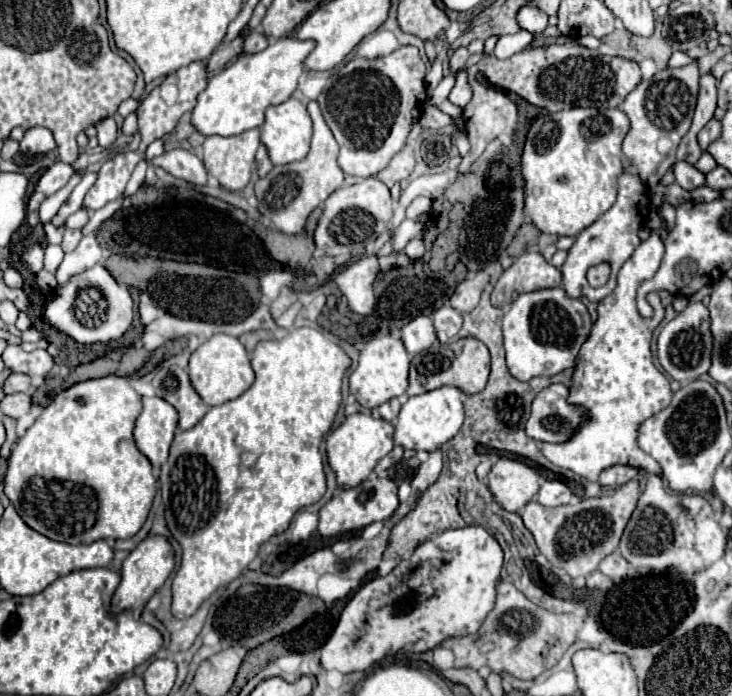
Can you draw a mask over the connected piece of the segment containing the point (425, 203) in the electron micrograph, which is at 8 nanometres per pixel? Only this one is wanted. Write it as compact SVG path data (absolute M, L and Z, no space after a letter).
M418 196L410 202L410 206L406 208L406 216L412 220L418 220L422 216L426 216L432 210L432 200L426 196Z

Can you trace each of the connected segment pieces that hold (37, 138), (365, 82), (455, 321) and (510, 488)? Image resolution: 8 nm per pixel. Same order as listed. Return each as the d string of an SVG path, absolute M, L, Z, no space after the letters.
M34 126L34 128L28 128L24 138L20 140L20 150L24 154L46 154L50 150L56 148L56 142L54 142L54 136L50 134L50 130L42 128L42 126Z
M400 46L380 58L352 58L346 62L334 82L318 96L326 124L338 146L338 164L352 176L376 176L404 148L414 122L426 102L426 66L416 46Z
M442 306L440 310L436 310L432 314L434 326L438 332L444 332L448 338L456 336L462 328L462 314L458 310L454 310L452 306Z
M500 458L488 474L488 488L504 510L516 512L538 494L538 478L538 472L524 462Z

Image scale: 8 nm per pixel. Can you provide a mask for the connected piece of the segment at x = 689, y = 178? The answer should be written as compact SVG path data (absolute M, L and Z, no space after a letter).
M676 162L676 166L674 166L674 176L676 176L676 182L678 182L684 190L692 190L692 188L702 186L702 184L706 182L706 176L704 176L698 168L694 168L694 166L686 164L686 162Z

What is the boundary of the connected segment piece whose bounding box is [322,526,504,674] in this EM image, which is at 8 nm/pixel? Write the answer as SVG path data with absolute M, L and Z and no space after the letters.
M466 526L448 530L422 542L408 560L400 560L388 576L376 576L368 580L346 604L340 614L338 626L322 646L322 666L326 670L338 670L342 674L360 672L374 662L396 654L406 644L414 646L414 652L426 652L436 648L442 640L452 636L474 634L484 622L486 614L494 608L496 586L500 582L500 570L504 552L498 540L482 526Z

